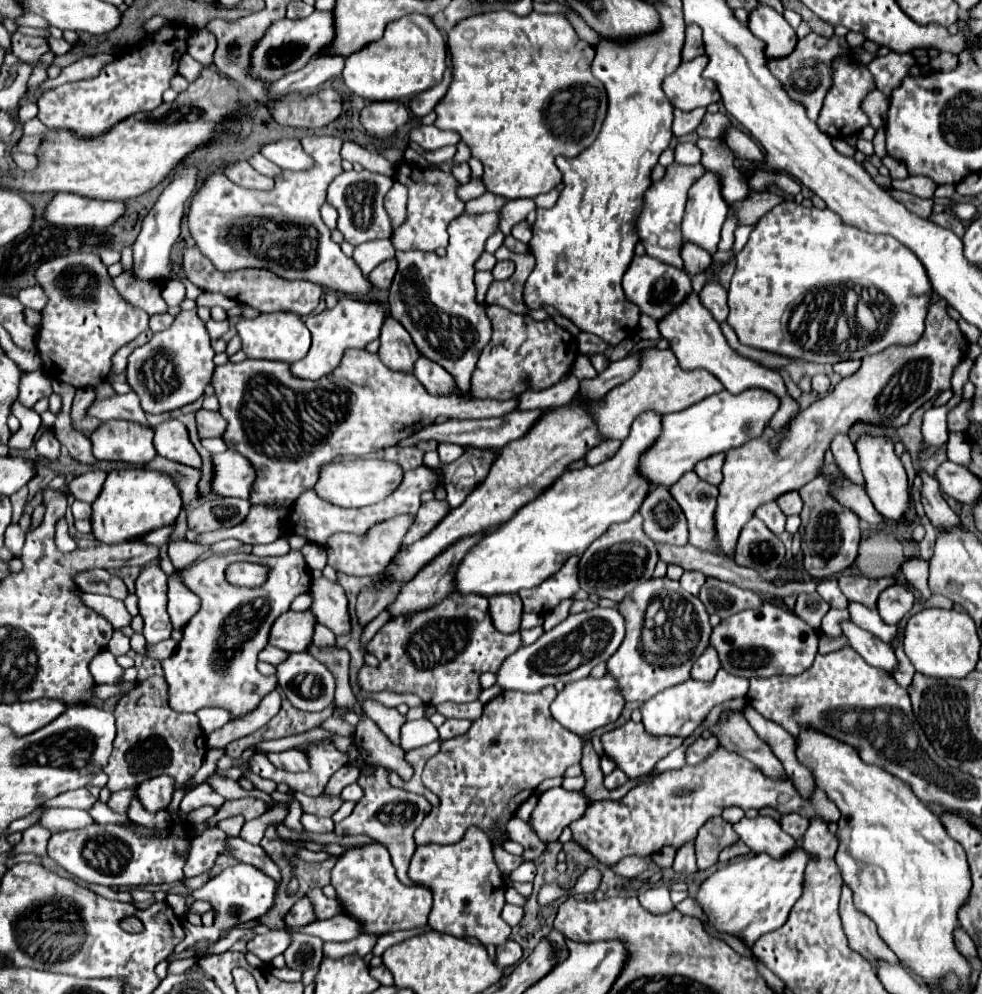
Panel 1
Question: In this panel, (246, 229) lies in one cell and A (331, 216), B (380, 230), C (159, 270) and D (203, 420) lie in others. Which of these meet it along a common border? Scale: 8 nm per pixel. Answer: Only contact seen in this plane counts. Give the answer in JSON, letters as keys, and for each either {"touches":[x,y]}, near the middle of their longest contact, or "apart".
{"A":{"touches":[321,217]},"B":{"touches":[330,184]},"C":{"touches":[188,204]},"D":"apart"}

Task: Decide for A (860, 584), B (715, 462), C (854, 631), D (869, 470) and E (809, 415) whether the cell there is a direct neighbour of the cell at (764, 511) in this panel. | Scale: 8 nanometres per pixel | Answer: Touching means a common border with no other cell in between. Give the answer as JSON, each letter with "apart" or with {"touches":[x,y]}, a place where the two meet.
{"A":"apart","B":"apart","C":"apart","D":"apart","E":{"touches":[763,503]}}

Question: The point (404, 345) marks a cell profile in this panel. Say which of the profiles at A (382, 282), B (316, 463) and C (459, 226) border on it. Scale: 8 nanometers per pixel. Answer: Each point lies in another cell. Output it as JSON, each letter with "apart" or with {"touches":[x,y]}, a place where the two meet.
{"A":"apart","B":{"touches":[390,368]},"C":{"touches":[408,333]}}

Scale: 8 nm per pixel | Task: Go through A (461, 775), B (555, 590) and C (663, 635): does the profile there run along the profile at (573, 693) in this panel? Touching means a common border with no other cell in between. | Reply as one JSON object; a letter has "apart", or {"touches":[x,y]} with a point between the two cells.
{"A":{"touches":[560,723]},"B":"apart","C":{"touches":[617,686]}}

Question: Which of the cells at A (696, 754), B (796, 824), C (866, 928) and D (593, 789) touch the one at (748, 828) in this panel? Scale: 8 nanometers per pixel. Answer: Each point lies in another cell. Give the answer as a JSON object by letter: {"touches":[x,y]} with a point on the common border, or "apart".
{"A":"apart","B":{"touches":[787,833]},"C":"apart","D":"apart"}

